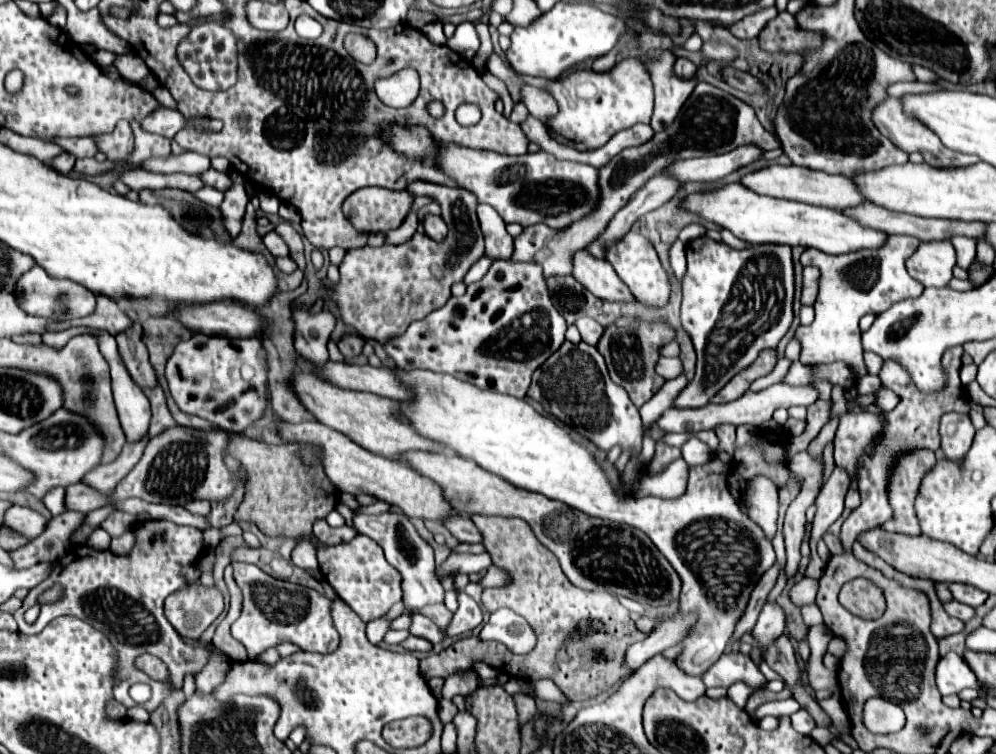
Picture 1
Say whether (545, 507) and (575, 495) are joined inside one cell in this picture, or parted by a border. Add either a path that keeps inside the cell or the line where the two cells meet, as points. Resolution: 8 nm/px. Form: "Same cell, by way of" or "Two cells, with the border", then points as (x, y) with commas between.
Two cells, with the border (500, 477), (513, 484), (513, 486), (517, 486), (517, 488), (538, 492), (553, 500), (564, 502), (567, 506), (576, 508), (589, 516), (623, 523)

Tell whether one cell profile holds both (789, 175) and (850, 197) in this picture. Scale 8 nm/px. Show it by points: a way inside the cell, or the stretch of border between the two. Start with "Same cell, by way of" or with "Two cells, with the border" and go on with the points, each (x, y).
Same cell, by way of (819, 185)

